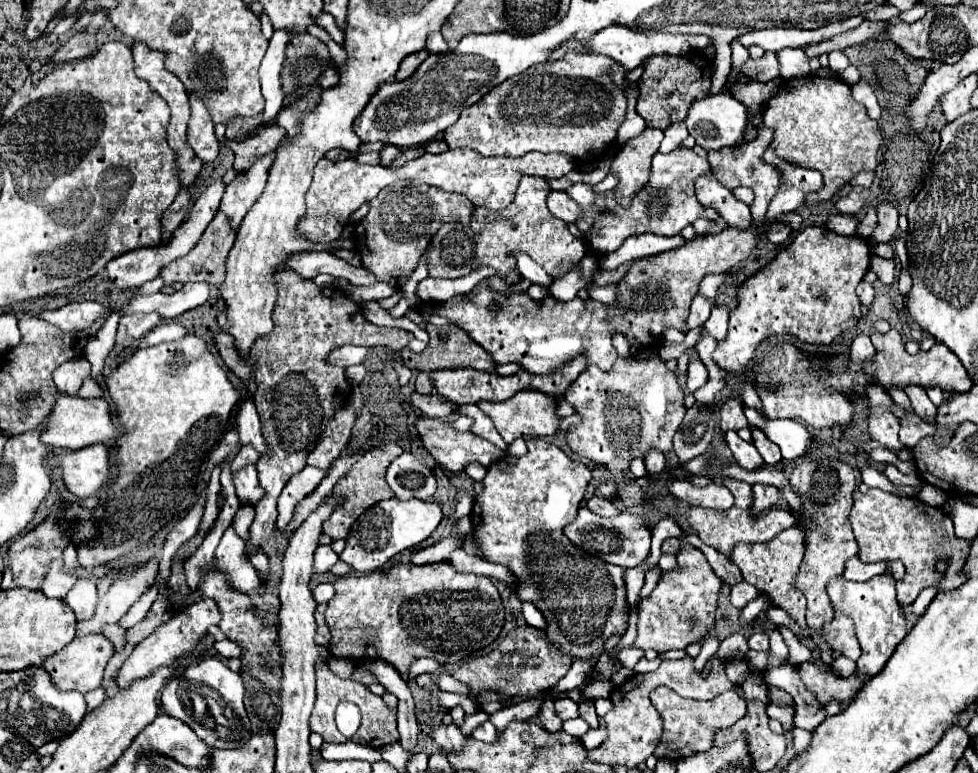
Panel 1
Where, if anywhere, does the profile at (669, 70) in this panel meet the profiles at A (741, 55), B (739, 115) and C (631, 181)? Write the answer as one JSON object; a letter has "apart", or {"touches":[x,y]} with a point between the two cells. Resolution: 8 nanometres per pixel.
{"A":"apart","B":{"touches":[689,105]},"C":{"touches":[656,127]}}

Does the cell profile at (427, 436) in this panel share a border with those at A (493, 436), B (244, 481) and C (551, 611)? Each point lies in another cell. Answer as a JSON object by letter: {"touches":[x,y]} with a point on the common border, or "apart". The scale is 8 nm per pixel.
{"A":{"touches":[487,440]},"B":"apart","C":{"touches":[496,461]}}

